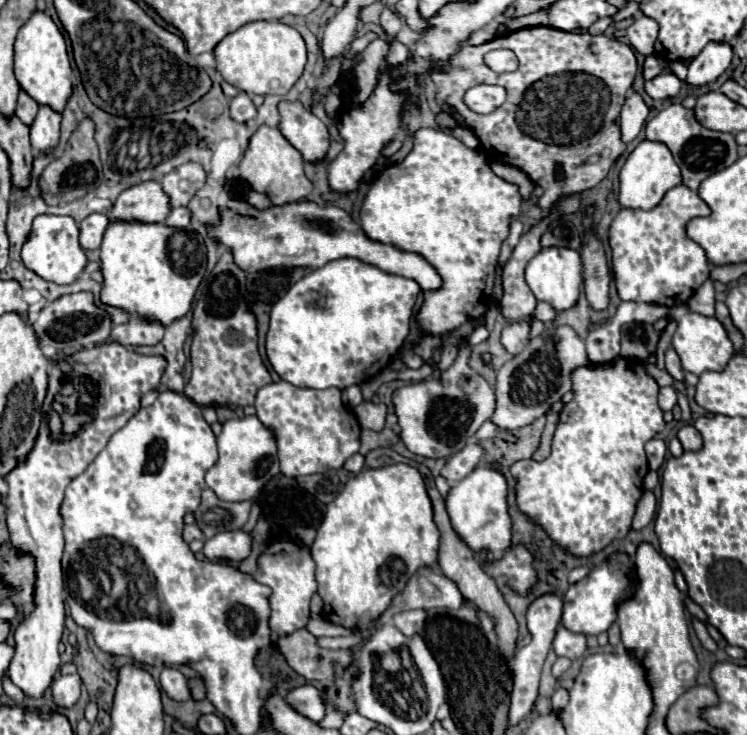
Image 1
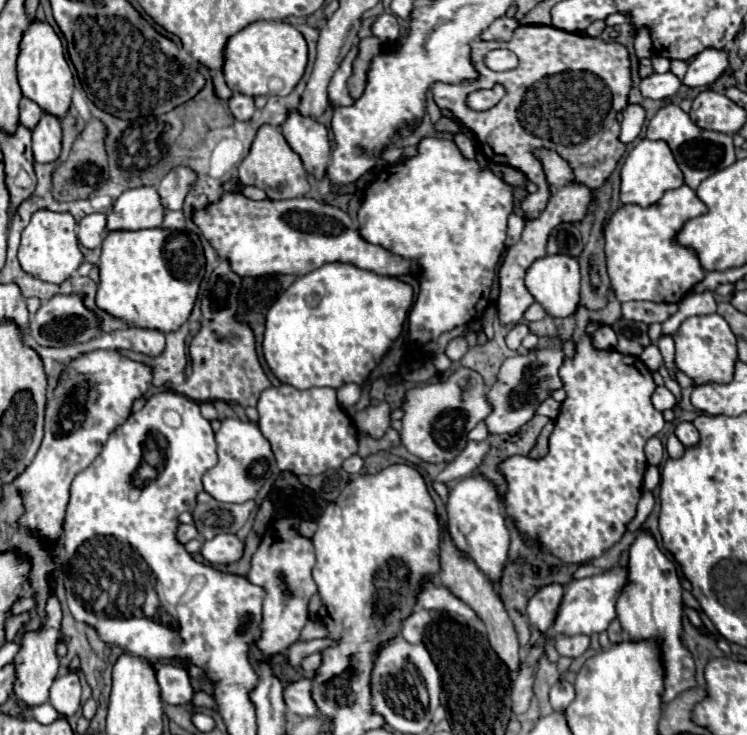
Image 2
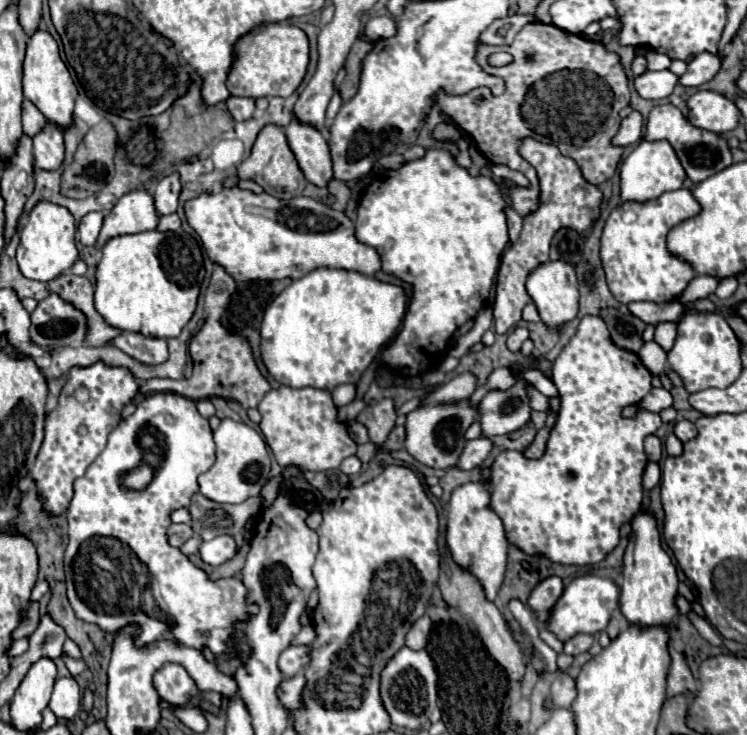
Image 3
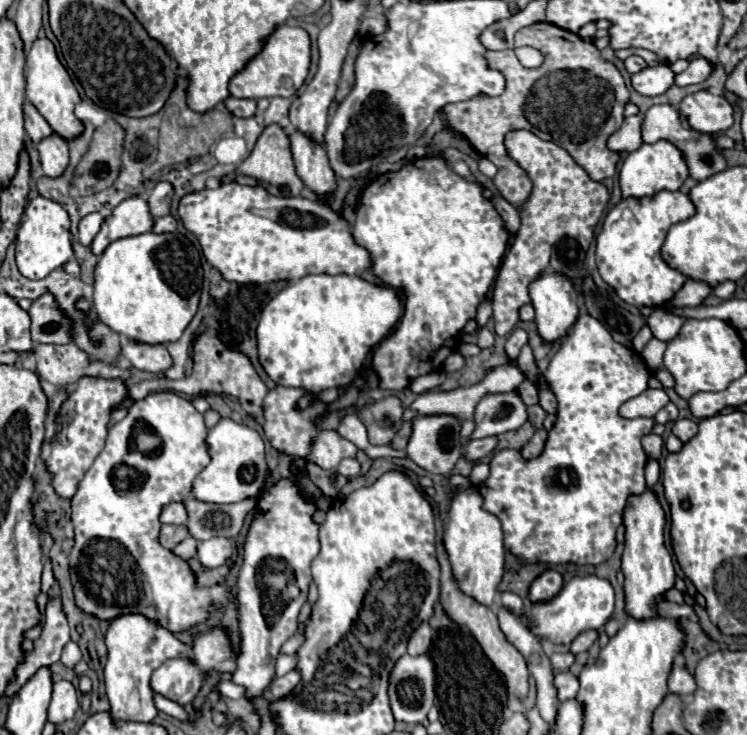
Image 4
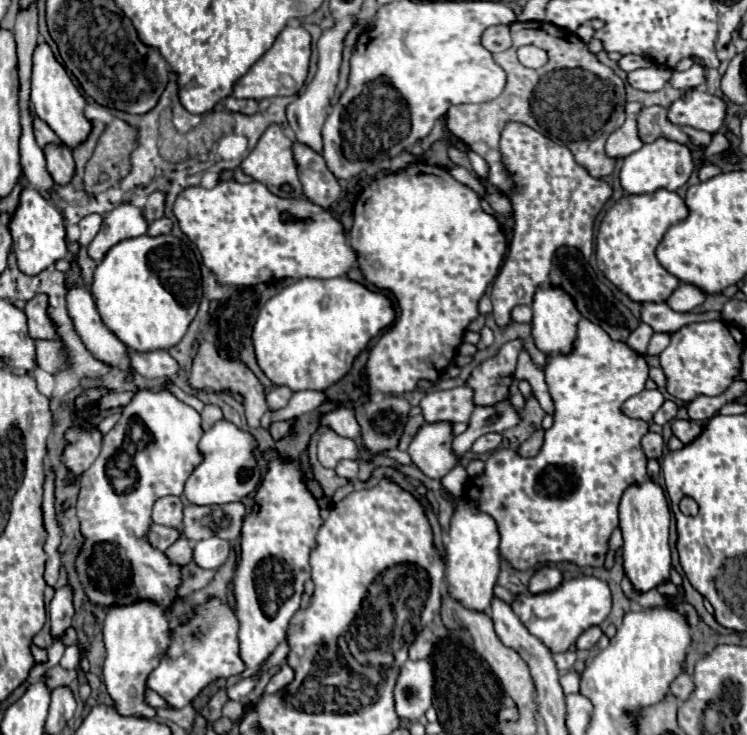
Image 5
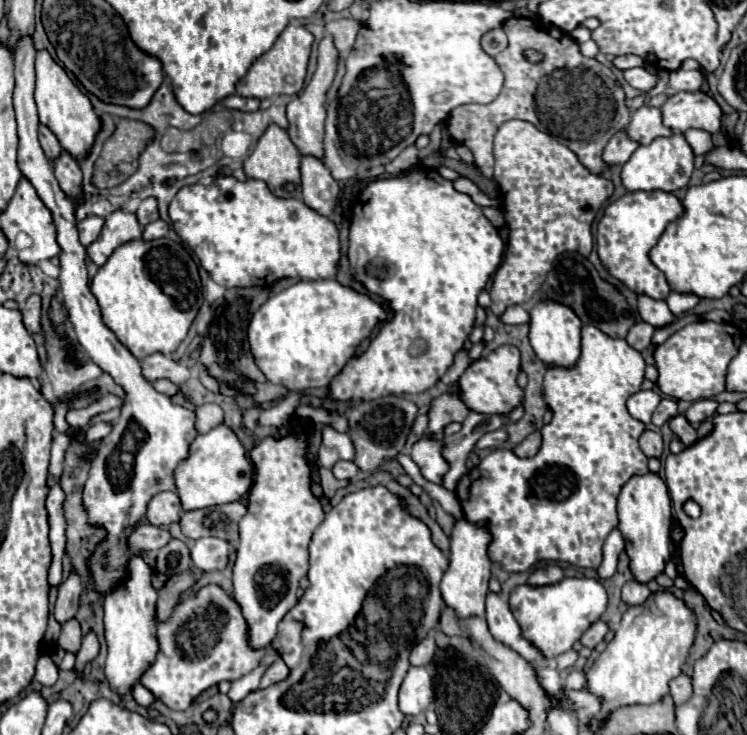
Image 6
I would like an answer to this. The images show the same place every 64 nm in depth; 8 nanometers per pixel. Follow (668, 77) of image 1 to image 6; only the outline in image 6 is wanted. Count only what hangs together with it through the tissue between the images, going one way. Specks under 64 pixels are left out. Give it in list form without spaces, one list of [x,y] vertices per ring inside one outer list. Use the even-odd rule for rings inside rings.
[[[630,68],[630,70],[624,70],[624,78],[626,78],[626,82],[628,82],[632,88],[650,92],[650,90],[658,84],[660,72],[662,72],[662,70],[656,70],[656,74],[652,74],[652,72],[648,72],[646,68]]]

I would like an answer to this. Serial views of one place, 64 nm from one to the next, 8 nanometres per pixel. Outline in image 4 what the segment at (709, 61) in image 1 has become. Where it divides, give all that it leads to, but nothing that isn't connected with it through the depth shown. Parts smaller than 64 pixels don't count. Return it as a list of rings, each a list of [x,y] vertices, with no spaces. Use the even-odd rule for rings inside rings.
[[[694,58],[682,74],[676,74],[676,84],[678,86],[690,86],[690,84],[700,84],[704,82],[714,70],[714,64],[704,60],[704,58]]]

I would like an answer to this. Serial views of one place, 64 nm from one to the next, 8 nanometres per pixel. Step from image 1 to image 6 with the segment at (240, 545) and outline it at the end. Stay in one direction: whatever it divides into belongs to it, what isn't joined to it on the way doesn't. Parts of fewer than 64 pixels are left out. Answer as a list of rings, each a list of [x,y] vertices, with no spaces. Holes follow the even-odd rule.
[[[204,538],[196,540],[194,546],[190,548],[192,552],[192,562],[198,570],[202,572],[212,572],[212,570],[222,570],[228,564],[228,542],[220,538]]]

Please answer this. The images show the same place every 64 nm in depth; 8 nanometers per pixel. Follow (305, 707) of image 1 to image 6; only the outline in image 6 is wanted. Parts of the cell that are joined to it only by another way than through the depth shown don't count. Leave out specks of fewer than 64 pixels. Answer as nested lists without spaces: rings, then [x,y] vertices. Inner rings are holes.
[[[278,660],[278,662],[274,662],[268,670],[266,670],[266,674],[262,676],[262,682],[260,682],[260,688],[268,688],[268,686],[272,686],[272,684],[278,684],[280,680],[286,680],[288,678],[288,666],[282,662],[282,660]]]

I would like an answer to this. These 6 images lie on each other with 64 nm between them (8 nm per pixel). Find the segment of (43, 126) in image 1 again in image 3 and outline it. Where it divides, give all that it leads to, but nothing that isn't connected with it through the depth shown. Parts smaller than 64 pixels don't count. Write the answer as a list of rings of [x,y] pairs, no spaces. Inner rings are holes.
[[[46,122],[46,126],[32,140],[36,166],[44,170],[56,170],[64,160],[62,128],[56,126],[54,122]]]

